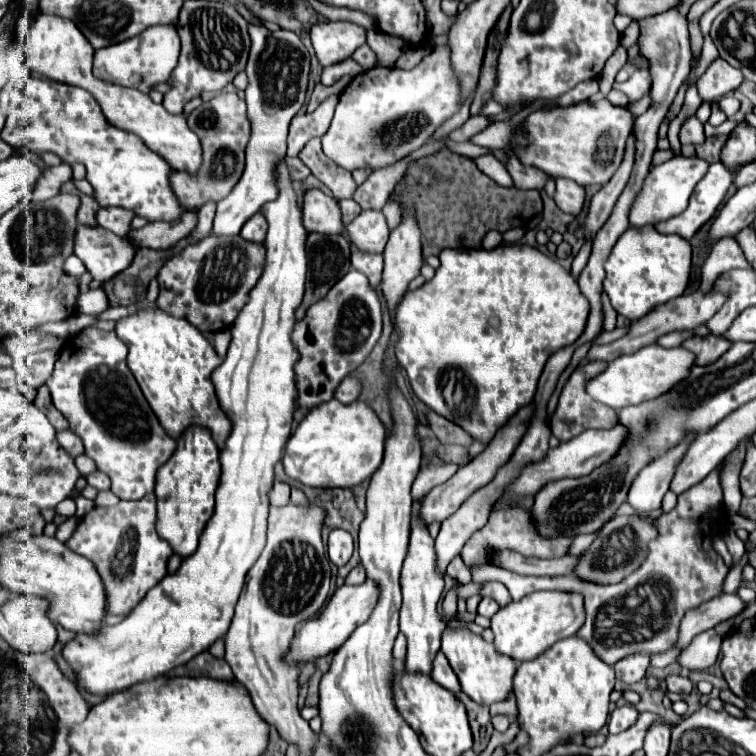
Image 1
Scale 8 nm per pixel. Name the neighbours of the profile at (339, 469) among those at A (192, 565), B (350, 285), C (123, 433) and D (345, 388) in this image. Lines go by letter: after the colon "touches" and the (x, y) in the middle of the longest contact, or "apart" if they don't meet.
A: touches (285, 447)
B: touches (320, 403)
C: apart
D: touches (343, 402)

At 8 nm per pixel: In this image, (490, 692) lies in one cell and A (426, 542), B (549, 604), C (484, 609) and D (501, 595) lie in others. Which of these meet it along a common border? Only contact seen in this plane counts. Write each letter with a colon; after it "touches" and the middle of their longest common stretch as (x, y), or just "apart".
A: touches (441, 638)
B: touches (503, 654)
C: apart
D: apart

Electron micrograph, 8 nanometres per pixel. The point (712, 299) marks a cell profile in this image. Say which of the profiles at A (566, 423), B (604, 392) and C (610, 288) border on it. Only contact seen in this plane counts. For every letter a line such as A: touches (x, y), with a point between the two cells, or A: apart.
A: touches (597, 359)
B: touches (631, 353)
C: touches (659, 305)

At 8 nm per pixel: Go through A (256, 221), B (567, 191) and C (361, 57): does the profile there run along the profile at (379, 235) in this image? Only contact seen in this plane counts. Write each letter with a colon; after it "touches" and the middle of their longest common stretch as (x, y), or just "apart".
A: apart
B: apart
C: apart

